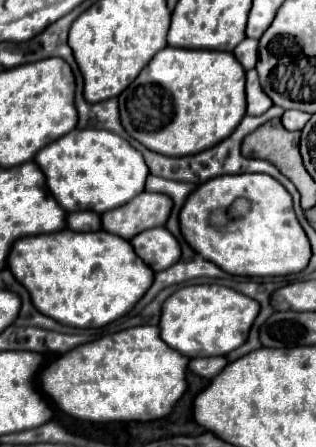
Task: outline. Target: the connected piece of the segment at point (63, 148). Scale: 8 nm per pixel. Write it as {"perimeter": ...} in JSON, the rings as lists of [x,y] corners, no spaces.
{"perimeter":[[[97,128],[71,130],[45,146],[45,150],[39,150],[35,162],[43,170],[53,198],[57,198],[65,212],[91,210],[103,214],[119,208],[143,192],[149,174],[141,152],[137,152],[125,138]]]}

